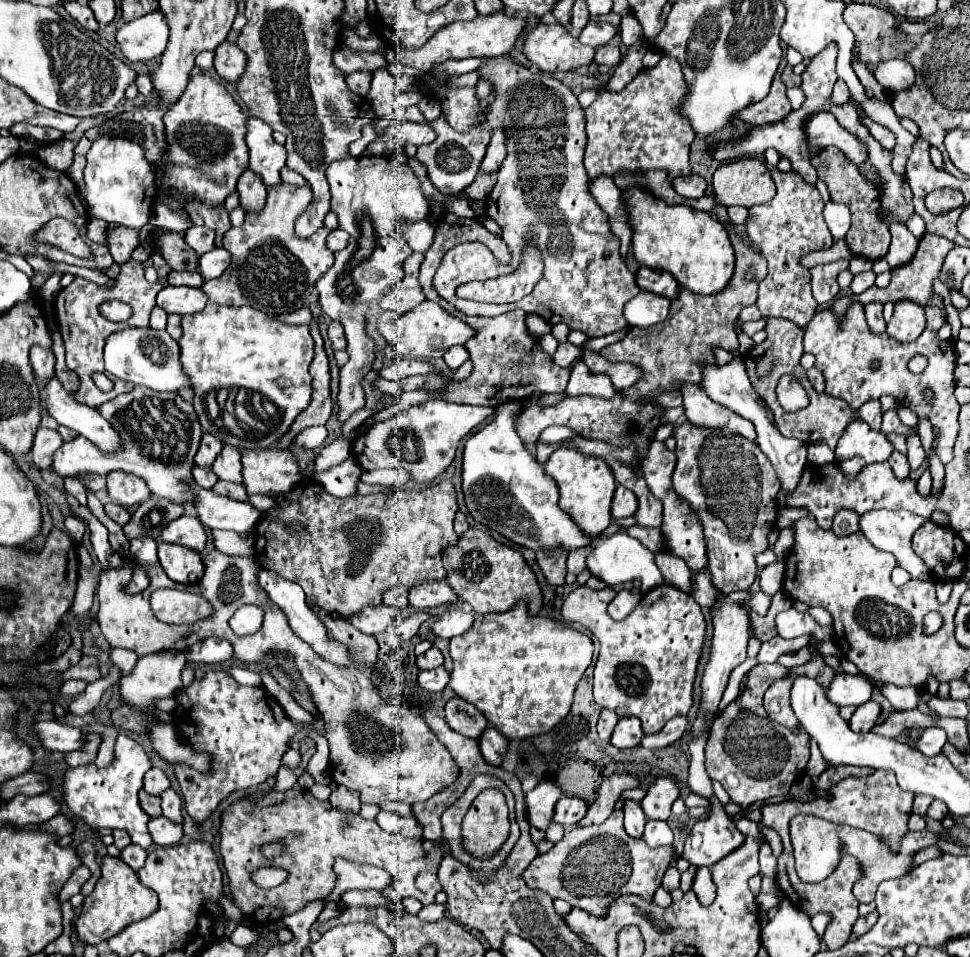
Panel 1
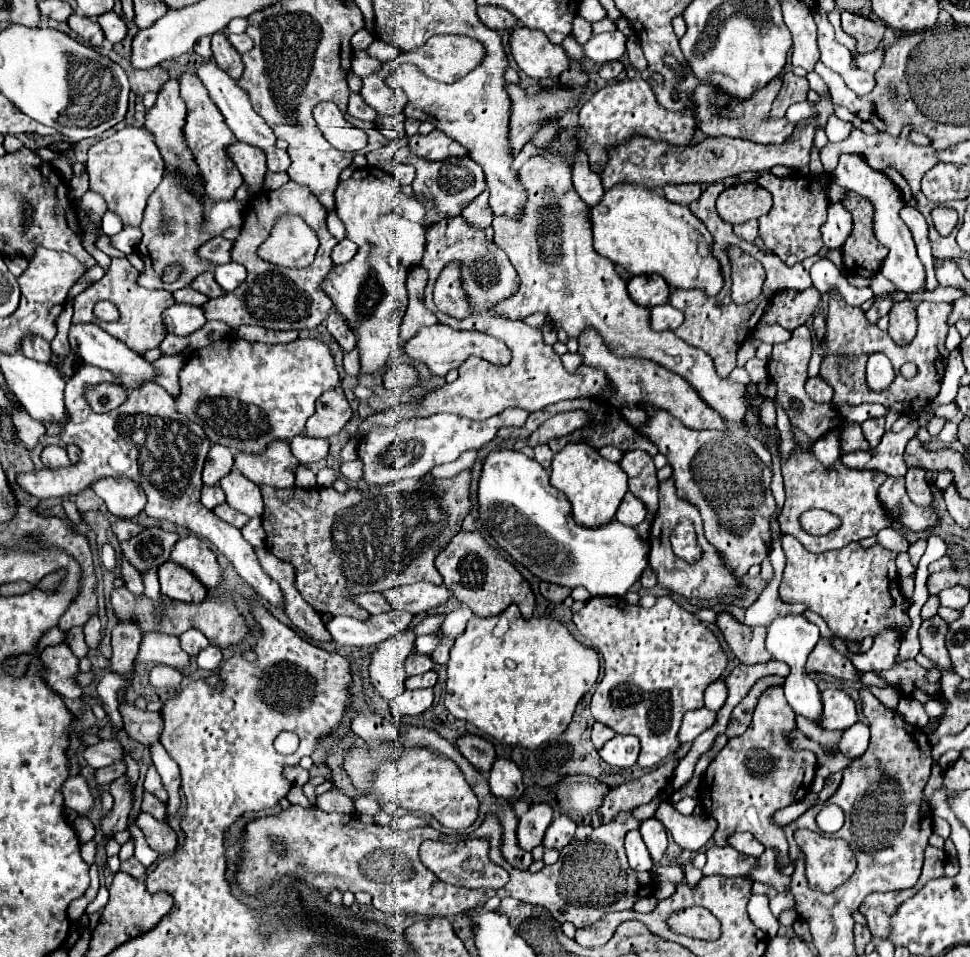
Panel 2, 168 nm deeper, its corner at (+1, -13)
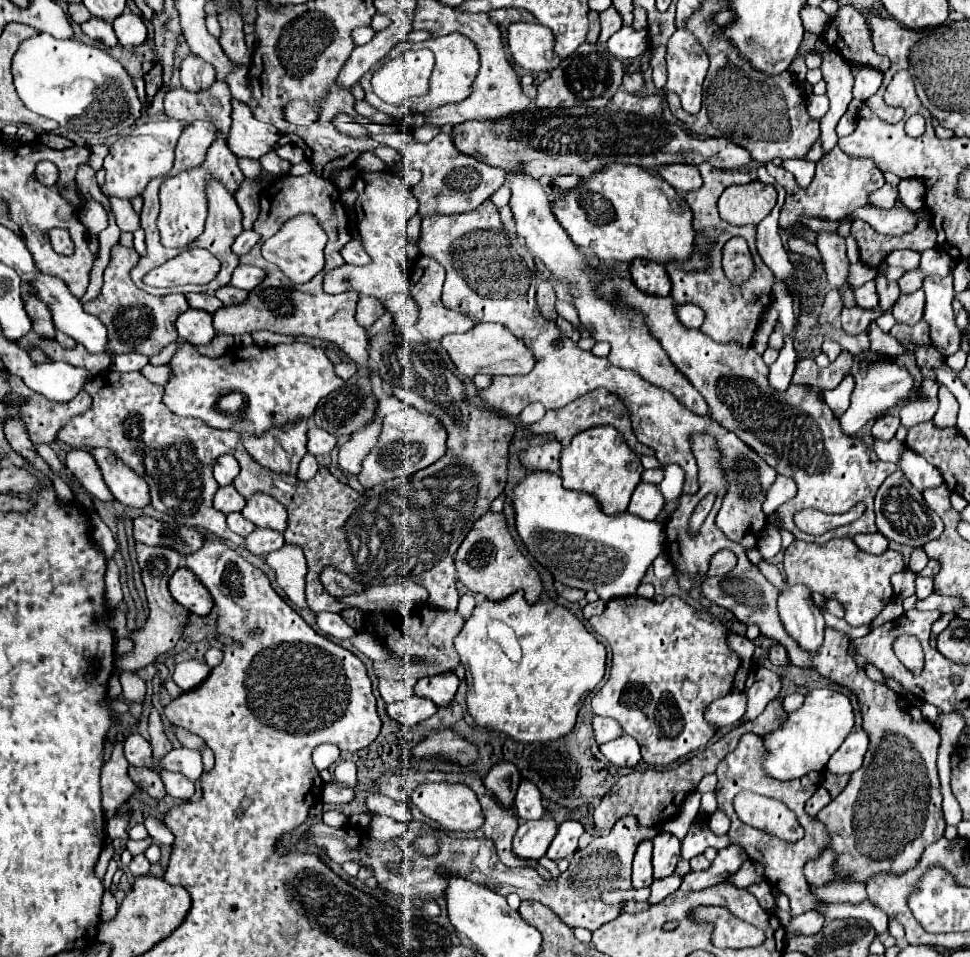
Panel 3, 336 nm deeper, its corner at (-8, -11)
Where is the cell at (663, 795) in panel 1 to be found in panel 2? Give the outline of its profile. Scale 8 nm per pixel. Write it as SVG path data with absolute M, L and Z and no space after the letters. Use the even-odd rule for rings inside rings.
M648 818L642 822L642 828L640 828L640 834L644 838L644 844L654 860L660 862L666 854L666 848L668 848L668 838L666 838L666 828L662 826L662 822L658 822L656 818Z

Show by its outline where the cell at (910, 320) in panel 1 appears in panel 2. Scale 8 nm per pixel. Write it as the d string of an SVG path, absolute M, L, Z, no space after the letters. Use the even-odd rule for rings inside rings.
M910 300L896 302L888 312L888 334L896 344L906 344L906 340L914 338L916 332L916 308Z

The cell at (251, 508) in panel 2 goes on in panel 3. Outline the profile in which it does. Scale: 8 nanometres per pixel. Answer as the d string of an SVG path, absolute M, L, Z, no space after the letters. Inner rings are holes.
M253 494L251 498L247 498L247 506L241 510L241 514L255 526L269 526L281 532L287 526L285 508L267 494Z

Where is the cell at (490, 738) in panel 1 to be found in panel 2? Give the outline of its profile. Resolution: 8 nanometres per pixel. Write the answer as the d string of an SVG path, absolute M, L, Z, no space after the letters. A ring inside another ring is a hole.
M496 758L490 774L490 790L494 796L508 800L510 804L518 802L524 794L524 784L522 784L522 772L518 766L506 758Z

